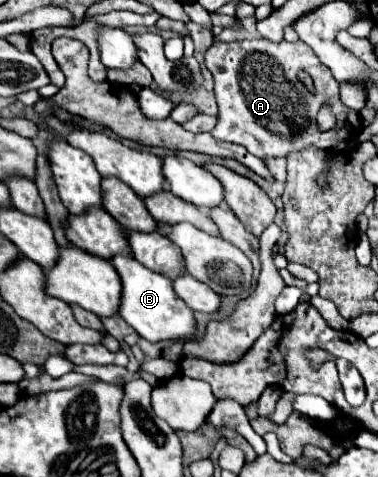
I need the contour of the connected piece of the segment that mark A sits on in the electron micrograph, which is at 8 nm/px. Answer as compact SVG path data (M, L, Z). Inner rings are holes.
M251 39L217 43L207 49L205 65L213 73L219 110L219 120L211 135L219 141L239 143L259 159L287 157L287 153L305 149L307 145L329 151L337 145L335 137L339 129L349 123L353 113L347 109L347 105L343 105L339 97L339 83L331 71L303 41L271 43L267 39ZM299 71L305 71L309 77L313 77L313 91L299 81ZM325 101L333 105L333 113L339 117L337 127L329 131L321 131L315 121Z

